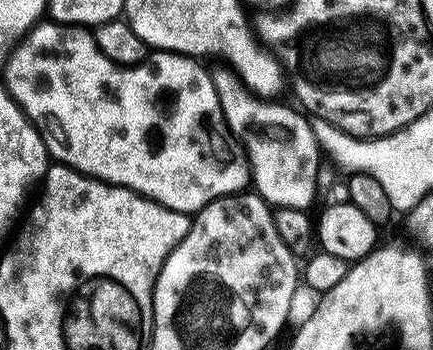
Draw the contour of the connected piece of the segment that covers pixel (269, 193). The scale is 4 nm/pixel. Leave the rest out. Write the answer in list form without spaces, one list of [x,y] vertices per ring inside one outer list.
[[[211,68],[209,75],[216,87],[224,119],[250,158],[253,188],[271,207],[309,210],[318,193],[320,158],[318,140],[309,120],[297,108],[289,109],[286,105],[277,105],[277,100],[259,97],[232,68],[223,68]]]

